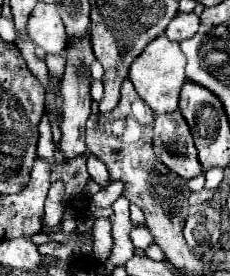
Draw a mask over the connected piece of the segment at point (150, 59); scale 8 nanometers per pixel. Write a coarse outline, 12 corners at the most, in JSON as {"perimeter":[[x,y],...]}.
{"perimeter":[[166,35],[134,59],[128,79],[156,115],[178,109],[186,77]]}

